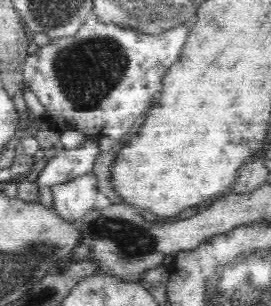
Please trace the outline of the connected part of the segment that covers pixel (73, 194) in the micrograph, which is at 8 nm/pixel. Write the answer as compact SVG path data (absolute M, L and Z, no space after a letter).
M90 171L57 183L50 189L53 198L51 206L56 207L61 218L69 222L79 222L88 211L94 209L96 195L99 193L96 177Z

